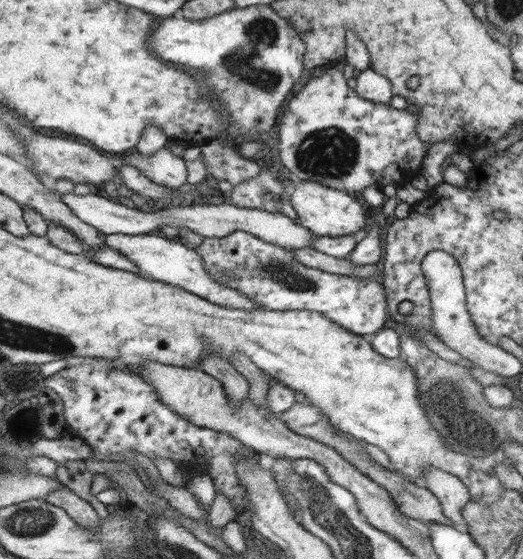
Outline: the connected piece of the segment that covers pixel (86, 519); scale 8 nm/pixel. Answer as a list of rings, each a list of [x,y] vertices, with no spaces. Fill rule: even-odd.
[[[66,486],[50,493],[49,497],[46,498],[46,502],[62,507],[86,529],[91,529],[91,527],[97,527],[97,525],[101,524],[101,519],[93,507]]]

